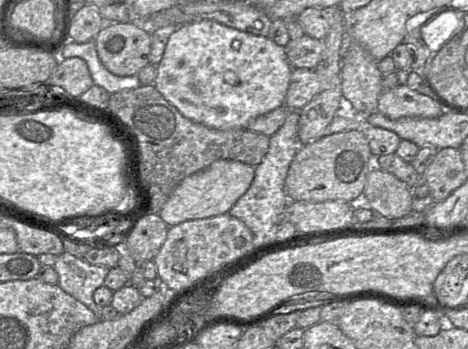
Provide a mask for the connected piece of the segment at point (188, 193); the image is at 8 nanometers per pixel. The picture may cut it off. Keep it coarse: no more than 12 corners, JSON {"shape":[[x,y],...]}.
{"shape":[[217,160],[185,177],[159,216],[170,226],[226,214],[254,167]]}

